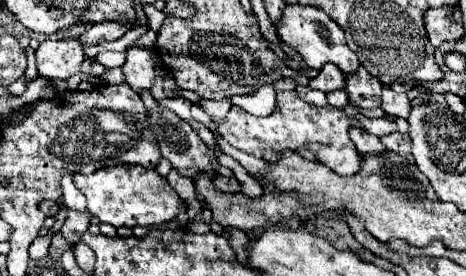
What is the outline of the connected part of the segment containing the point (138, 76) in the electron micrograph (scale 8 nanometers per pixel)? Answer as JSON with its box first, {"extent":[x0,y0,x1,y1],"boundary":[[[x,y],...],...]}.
{"extent":[123,47,155,95],"boundary":[[[131,47],[127,49],[127,63],[123,65],[127,85],[137,91],[137,95],[151,91],[155,81],[153,67],[153,49],[151,47]]]}

